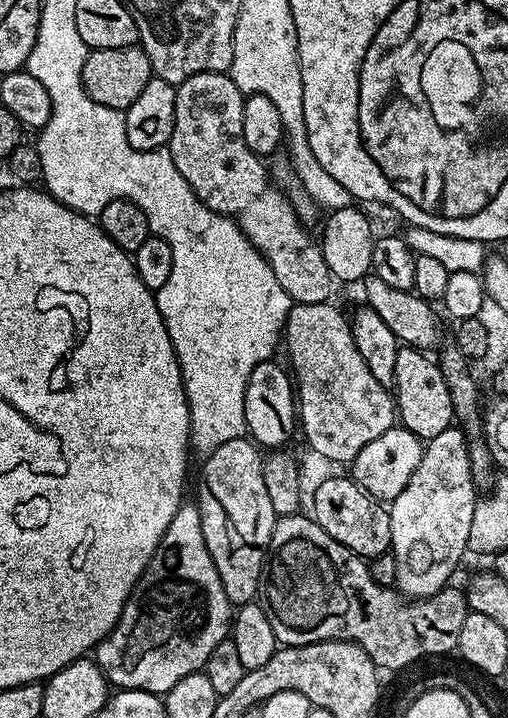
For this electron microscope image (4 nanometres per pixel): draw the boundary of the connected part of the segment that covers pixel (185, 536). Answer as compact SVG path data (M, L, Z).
M185 502L181 504L178 514L174 514L174 522L170 522L170 526L166 526L166 534L162 538L154 558L150 558L146 570L140 575L140 581L134 586L134 590L114 626L114 630L110 630L108 637L101 644L96 645L94 649L96 665L102 670L102 674L108 680L109 685L115 686L117 689L127 690L133 688L143 692L166 694L178 682L182 682L182 678L186 678L186 674L201 671L204 663L210 658L210 654L214 654L214 646L218 646L218 642L229 639L233 615L234 605L226 598L226 590L222 590L222 578L218 578L218 570L214 566L214 558L210 558L210 550L206 550L206 538L202 538L202 518L200 517L199 507L195 503Z

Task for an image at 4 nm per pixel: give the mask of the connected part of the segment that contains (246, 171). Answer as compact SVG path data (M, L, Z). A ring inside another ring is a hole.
M203 72L202 74L194 74L190 78L186 78L176 89L176 105L174 106L174 134L172 139L168 141L167 151L172 153L174 158L174 166L178 166L178 174L182 174L182 178L186 178L186 182L190 186L190 190L194 190L194 194L206 207L214 210L223 216L240 218L243 212L248 212L264 195L268 192L268 172L264 169L265 161L261 157L254 154L254 150L250 150L250 146L246 146L246 142L242 138L242 110L244 109L245 93L238 90L238 86L233 82L231 75L222 72Z

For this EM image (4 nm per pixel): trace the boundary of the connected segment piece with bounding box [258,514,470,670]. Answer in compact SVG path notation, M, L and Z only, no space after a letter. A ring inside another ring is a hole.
M311 515L281 516L272 531L268 547L268 559L260 578L258 602L270 618L277 645L293 648L323 640L355 640L378 662L396 662L396 670L404 670L407 664L423 656L438 658L439 650L456 648L458 634L462 634L462 622L469 614L468 597L455 586L443 588L432 596L405 598L399 591L383 588L374 582L369 561L352 553L336 541L313 519Z

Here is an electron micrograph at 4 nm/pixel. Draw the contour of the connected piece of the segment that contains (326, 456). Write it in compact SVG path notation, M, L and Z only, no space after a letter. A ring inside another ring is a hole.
M329 302L327 304L297 304L293 303L291 310L288 312L288 320L284 323L284 330L282 333L282 340L283 343L286 345L288 344L288 356L292 359L292 368L291 371L294 373L294 391L298 397L298 428L299 431L302 433L304 431L304 436L308 439L308 444L310 447L313 448L314 451L317 452L318 455L321 456L324 460L333 460L336 464L344 464L347 465L355 456L358 454L358 450L362 450L362 446L367 446L369 442L374 442L374 438L378 438L382 434L386 434L386 430L390 430L394 425L397 423L398 417L396 414L396 406L394 403L394 396L391 391L385 385L380 384L378 382L378 378L374 378L374 374L370 374L370 370L366 367L366 362L362 359L362 354L358 354L358 346L354 346L354 334L352 333L352 326L347 315L343 316L342 313L339 312L338 309L335 308L335 303Z

